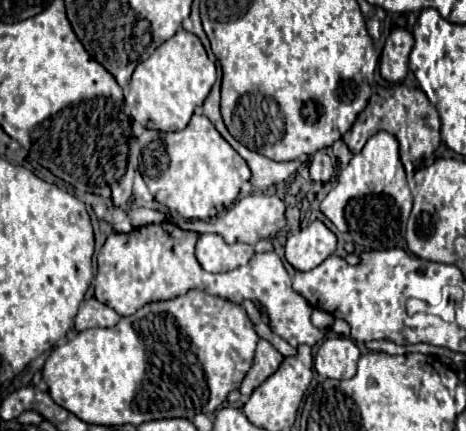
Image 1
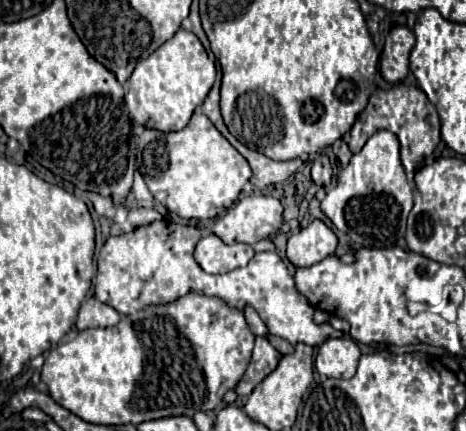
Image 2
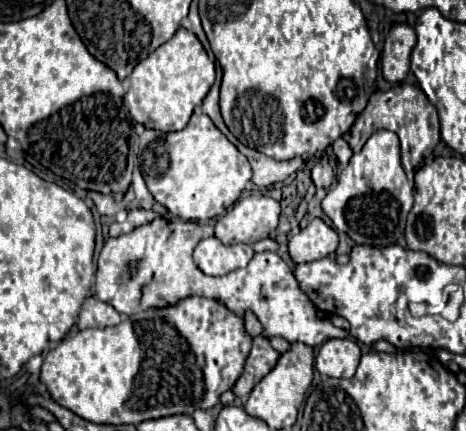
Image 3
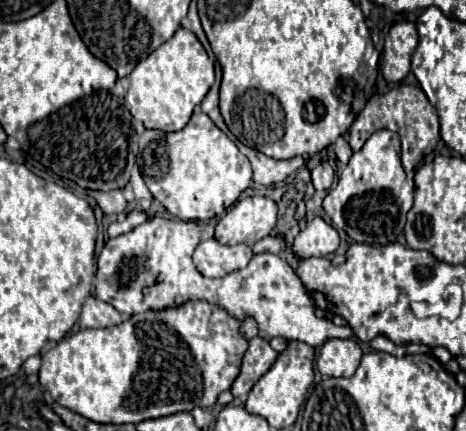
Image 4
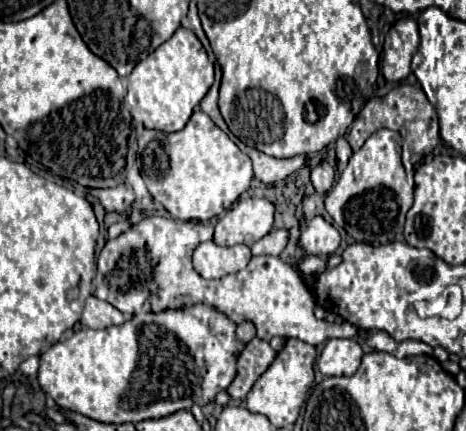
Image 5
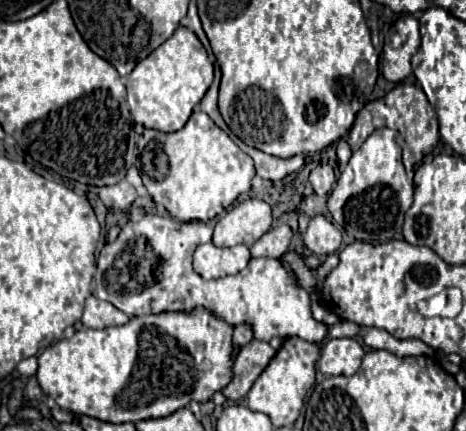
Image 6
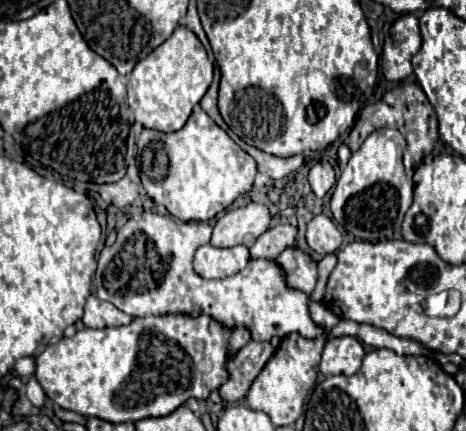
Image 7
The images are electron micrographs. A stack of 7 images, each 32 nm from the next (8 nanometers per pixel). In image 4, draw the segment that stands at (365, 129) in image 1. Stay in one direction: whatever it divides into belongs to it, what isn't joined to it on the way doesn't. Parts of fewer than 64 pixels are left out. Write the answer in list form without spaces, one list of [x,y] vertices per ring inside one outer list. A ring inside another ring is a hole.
[[[400,84],[386,94],[374,94],[368,100],[368,104],[364,106],[364,110],[360,112],[360,116],[356,116],[352,128],[344,135],[344,138],[350,142],[350,148],[356,152],[364,146],[364,140],[380,128],[394,130],[400,134],[402,164],[408,177],[408,183],[414,185],[413,177],[416,166],[422,162],[424,156],[428,156],[436,148],[436,144],[440,140],[436,108],[428,102],[428,98],[420,86]]]

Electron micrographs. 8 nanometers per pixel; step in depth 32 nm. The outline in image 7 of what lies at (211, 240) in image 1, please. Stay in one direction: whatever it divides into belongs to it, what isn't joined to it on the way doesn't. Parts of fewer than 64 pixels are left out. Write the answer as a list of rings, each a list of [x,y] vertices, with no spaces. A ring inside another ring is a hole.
[[[210,244],[200,246],[194,254],[194,270],[204,280],[220,280],[238,274],[250,260],[246,246],[214,248]]]

